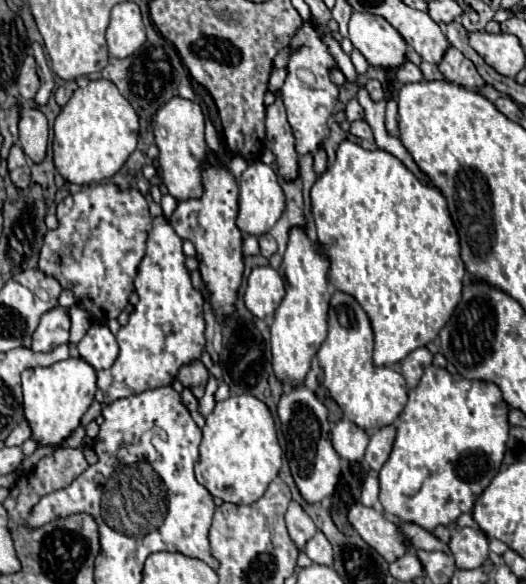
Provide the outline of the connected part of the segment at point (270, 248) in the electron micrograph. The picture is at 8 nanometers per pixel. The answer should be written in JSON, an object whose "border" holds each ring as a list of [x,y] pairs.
{"border":[[[262,234],[262,236],[258,238],[258,242],[260,242],[260,254],[262,254],[264,258],[270,258],[270,256],[276,252],[276,240],[274,240],[270,234]]]}

